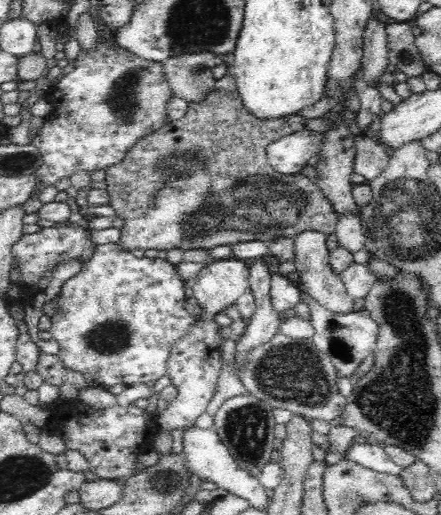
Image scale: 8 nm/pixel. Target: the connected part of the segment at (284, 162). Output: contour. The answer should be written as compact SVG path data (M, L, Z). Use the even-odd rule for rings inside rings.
M303 129L266 146L268 165L281 174L297 174L321 150L323 133Z

